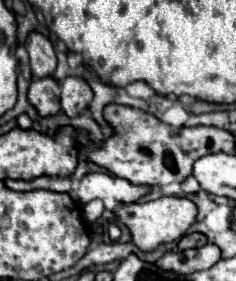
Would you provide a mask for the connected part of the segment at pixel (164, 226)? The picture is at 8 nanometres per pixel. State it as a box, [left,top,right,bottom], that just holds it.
[117,196,197,250]

